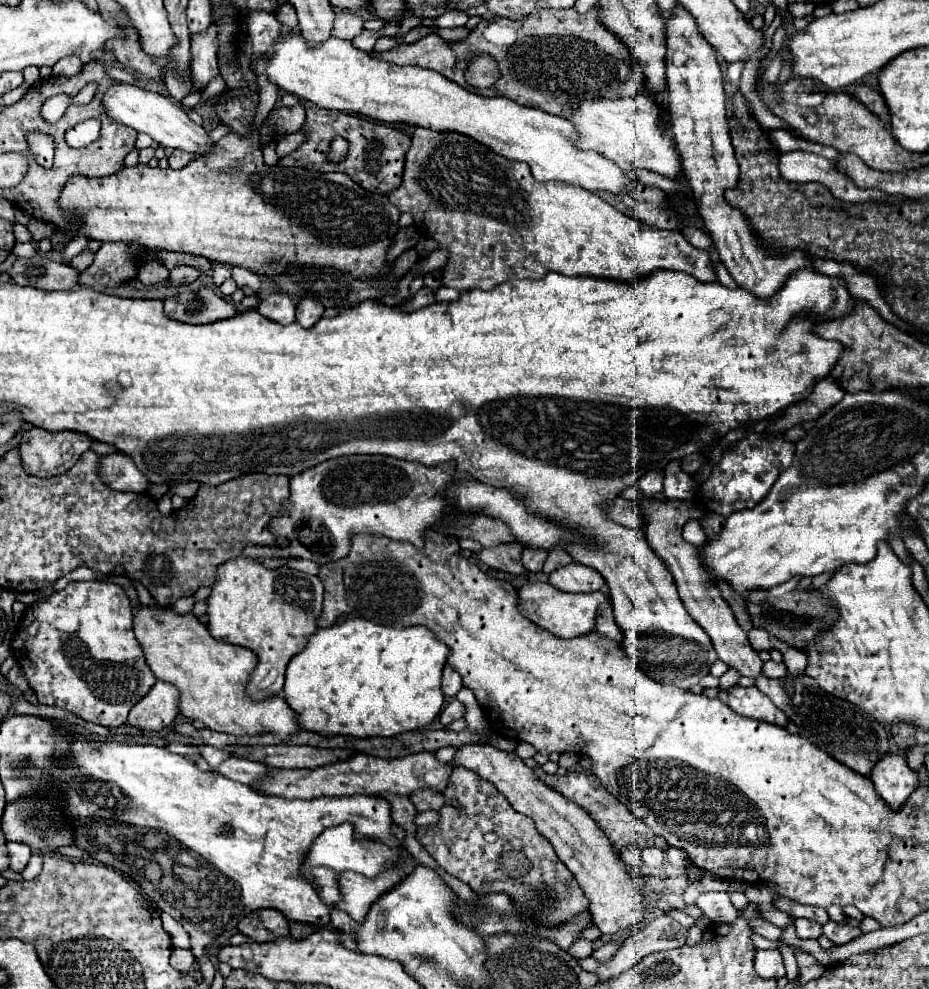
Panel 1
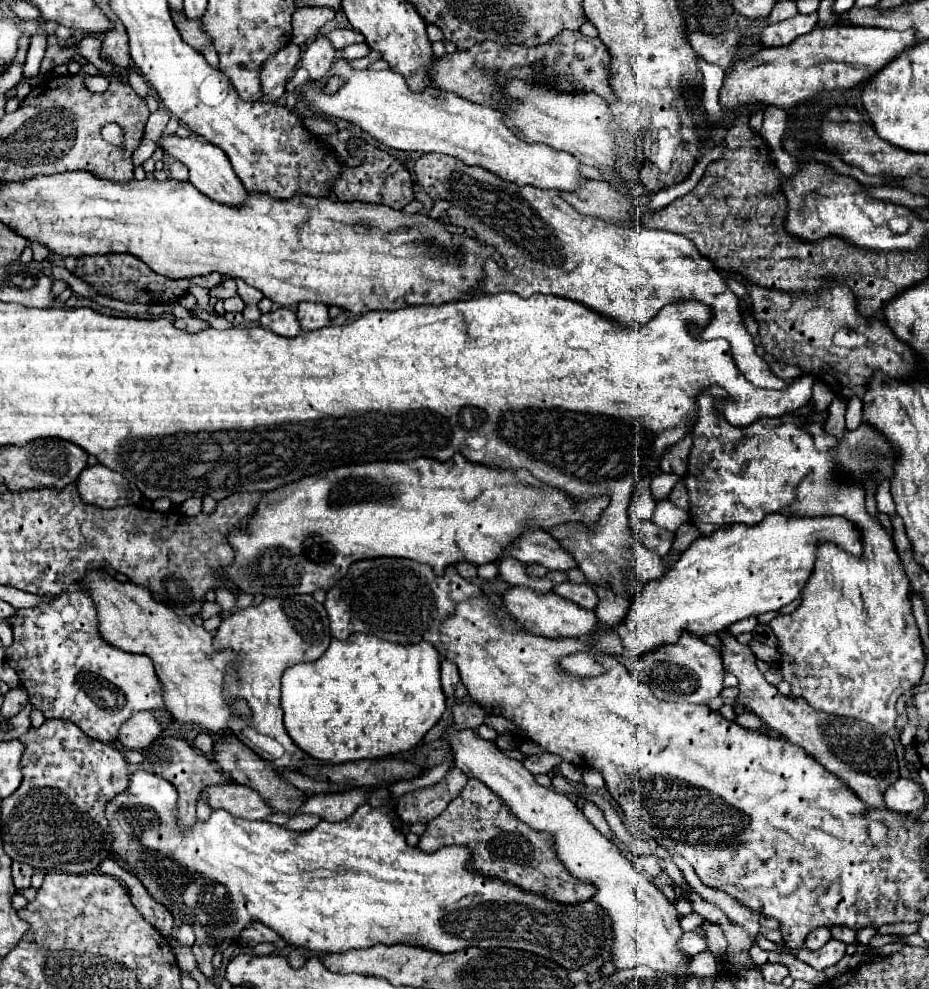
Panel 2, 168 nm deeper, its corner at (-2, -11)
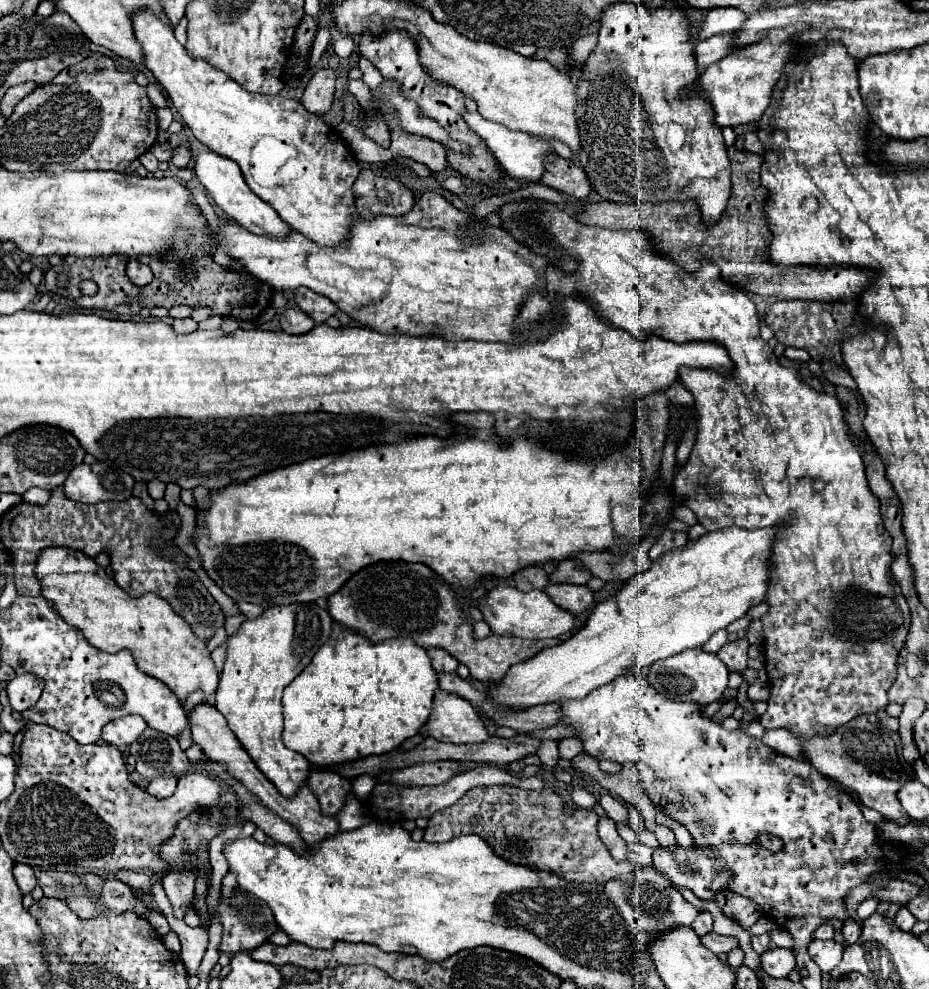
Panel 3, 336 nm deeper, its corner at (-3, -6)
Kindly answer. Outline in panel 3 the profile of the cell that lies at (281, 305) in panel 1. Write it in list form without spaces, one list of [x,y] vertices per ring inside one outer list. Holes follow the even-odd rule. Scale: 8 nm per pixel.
[[[287,308],[281,314],[281,328],[287,334],[307,334],[307,330],[311,330],[313,326],[315,322],[311,320],[311,316],[301,312],[299,308]]]

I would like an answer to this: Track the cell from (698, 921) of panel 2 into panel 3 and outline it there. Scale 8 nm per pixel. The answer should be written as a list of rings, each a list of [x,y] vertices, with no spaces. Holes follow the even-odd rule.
[[[701,912],[701,914],[697,916],[697,920],[691,924],[691,928],[693,928],[699,936],[705,936],[705,934],[713,932],[713,918],[711,918],[711,914],[709,914],[709,912]]]

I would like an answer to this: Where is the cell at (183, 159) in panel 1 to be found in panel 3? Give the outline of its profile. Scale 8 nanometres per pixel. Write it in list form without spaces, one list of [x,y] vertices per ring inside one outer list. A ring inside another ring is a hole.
[[[177,148],[173,150],[173,160],[171,160],[177,168],[187,168],[191,162],[191,152],[187,148]]]

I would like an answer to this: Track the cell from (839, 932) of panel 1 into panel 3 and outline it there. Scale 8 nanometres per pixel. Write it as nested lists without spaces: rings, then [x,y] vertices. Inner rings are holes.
[[[811,940],[807,952],[817,962],[821,972],[831,972],[843,956],[843,946],[835,940]]]

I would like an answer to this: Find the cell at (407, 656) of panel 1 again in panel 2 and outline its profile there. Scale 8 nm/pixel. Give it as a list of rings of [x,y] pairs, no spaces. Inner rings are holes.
[[[362,633],[346,641],[332,639],[320,659],[298,663],[282,675],[286,731],[302,751],[326,763],[408,751],[446,709],[438,669],[440,653],[430,643],[398,645]]]

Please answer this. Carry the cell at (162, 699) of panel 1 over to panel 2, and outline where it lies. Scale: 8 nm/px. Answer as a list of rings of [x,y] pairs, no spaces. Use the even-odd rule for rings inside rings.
[[[140,711],[132,715],[120,729],[118,741],[126,749],[146,749],[164,729],[162,717],[156,711]]]

